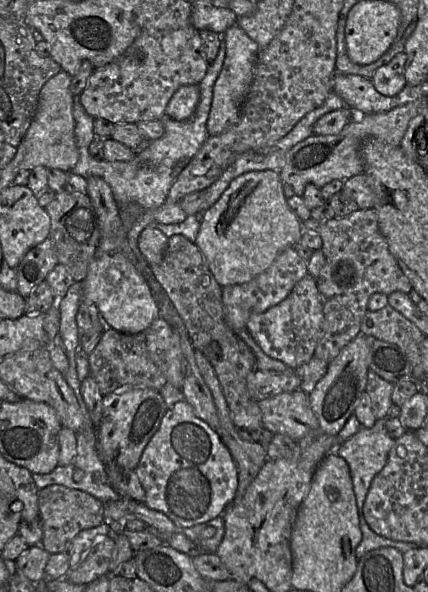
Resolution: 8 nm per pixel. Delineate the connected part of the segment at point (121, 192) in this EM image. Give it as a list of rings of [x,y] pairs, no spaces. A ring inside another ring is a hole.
[[[217,54],[214,61],[209,64],[205,77],[198,84],[200,99],[194,114],[185,121],[177,121],[164,115],[160,119],[164,126],[163,136],[152,140],[143,152],[136,154],[133,160],[127,162],[108,161],[104,158],[96,159],[90,155],[88,148],[95,139],[95,119],[86,113],[80,103],[79,95],[74,96],[74,136],[79,159],[70,172],[86,179],[92,176],[102,178],[110,186],[113,197],[120,209],[129,203],[139,204],[144,211],[153,210],[163,205],[172,184],[210,137],[208,133],[208,119],[213,101],[213,89],[222,70],[223,63],[222,56]]]

